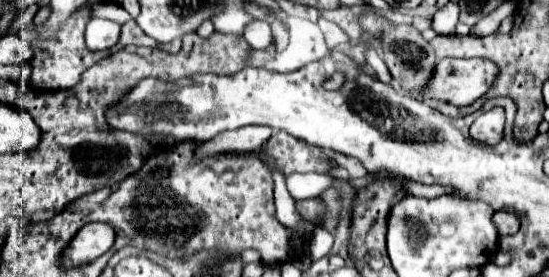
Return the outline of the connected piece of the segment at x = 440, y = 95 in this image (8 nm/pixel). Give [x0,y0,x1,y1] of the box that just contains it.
[425,57,499,107]

